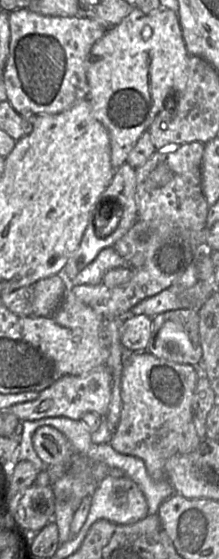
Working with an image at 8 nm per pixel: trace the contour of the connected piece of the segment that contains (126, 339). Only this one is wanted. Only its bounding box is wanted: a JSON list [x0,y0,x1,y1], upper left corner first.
[120,315,152,352]

